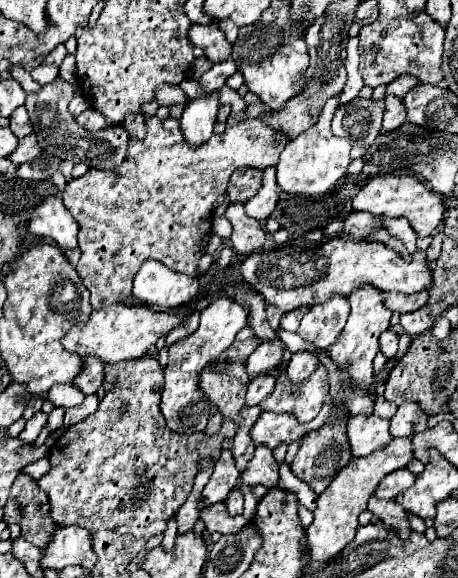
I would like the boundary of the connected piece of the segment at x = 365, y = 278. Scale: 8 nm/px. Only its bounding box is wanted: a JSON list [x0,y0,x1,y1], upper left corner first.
[240,238,432,312]

